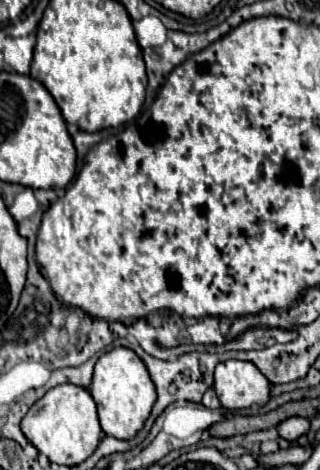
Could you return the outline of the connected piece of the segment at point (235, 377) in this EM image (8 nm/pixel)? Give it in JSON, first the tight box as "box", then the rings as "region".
{"box":[213,360,269,410],"region":[[[225,360],[217,364],[213,388],[227,410],[243,410],[269,402],[269,382],[253,362]]]}

